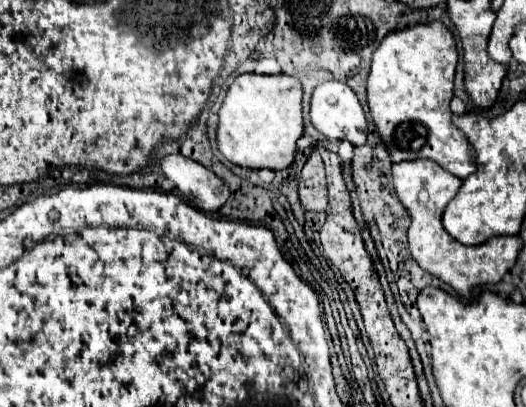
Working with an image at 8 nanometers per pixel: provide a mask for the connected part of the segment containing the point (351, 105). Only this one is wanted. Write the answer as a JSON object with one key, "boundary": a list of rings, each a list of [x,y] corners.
{"boundary":[[[326,81],[314,89],[312,101],[310,101],[310,121],[328,141],[346,139],[352,145],[362,145],[366,141],[368,123],[366,123],[364,111],[358,103],[358,97],[354,95],[354,91],[346,83]]]}

